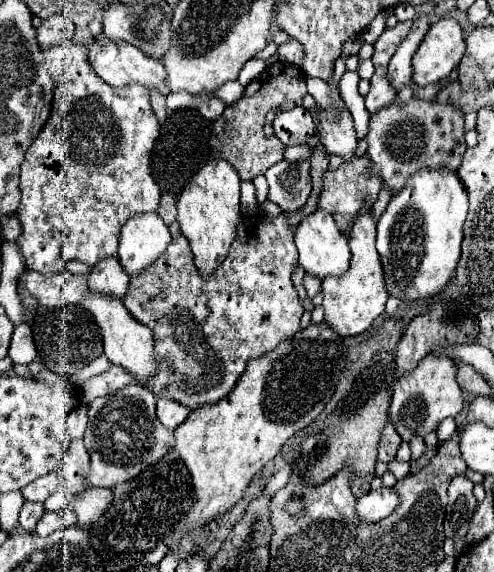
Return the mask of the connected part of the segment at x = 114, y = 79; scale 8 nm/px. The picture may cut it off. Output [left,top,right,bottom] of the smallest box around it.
[88,38,168,94]

